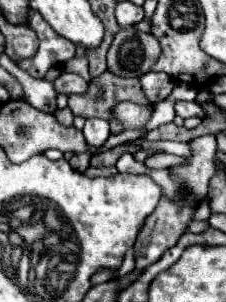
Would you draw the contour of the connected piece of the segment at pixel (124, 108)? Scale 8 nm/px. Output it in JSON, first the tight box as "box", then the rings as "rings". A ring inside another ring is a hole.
{"box":[113,104,153,130],"rings":[[[117,104],[117,108],[113,108],[117,120],[125,126],[125,128],[133,128],[133,130],[139,130],[143,128],[143,124],[151,118],[153,114],[153,106],[149,108],[143,108],[143,106],[137,106],[137,104]]]}

